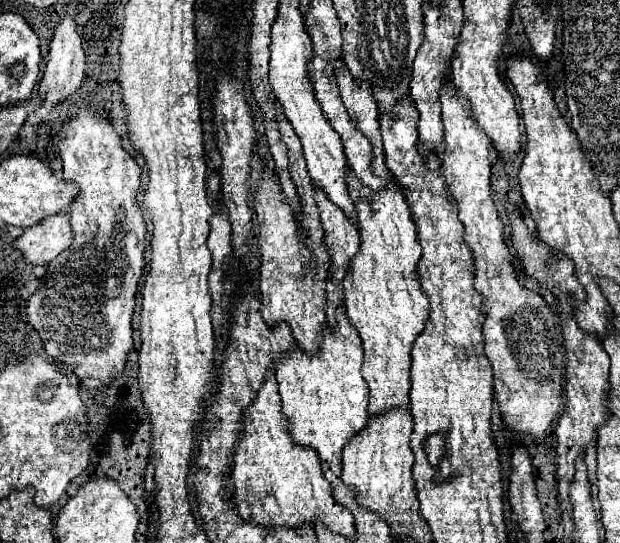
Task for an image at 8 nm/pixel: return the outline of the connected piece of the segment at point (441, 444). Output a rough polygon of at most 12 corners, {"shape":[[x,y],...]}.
{"shape":[[443,434],[423,442],[429,464],[439,466],[447,456]]}

